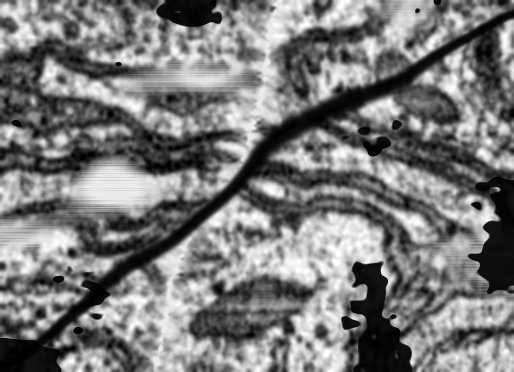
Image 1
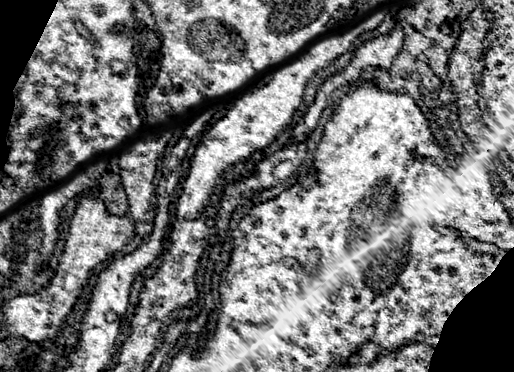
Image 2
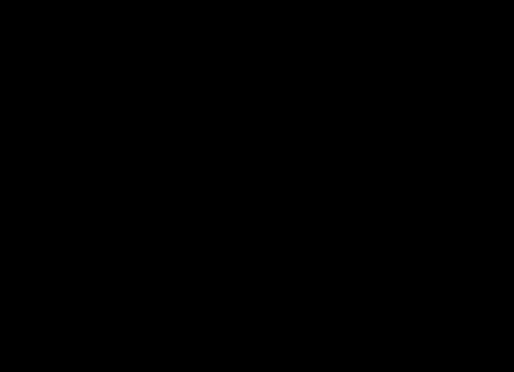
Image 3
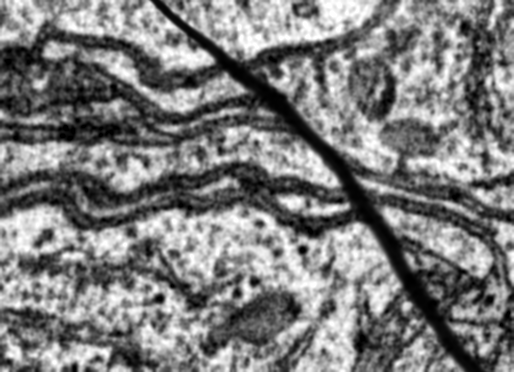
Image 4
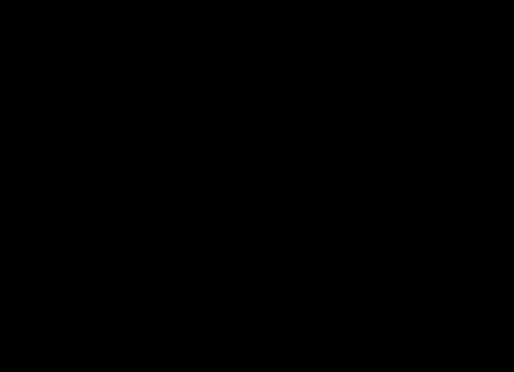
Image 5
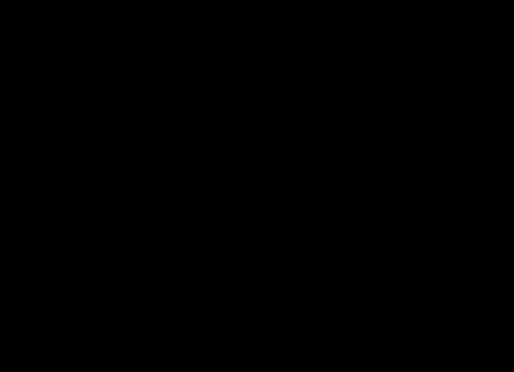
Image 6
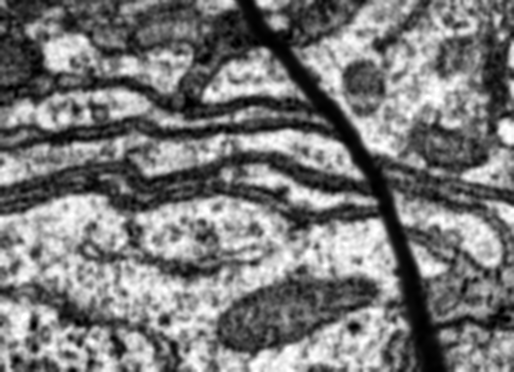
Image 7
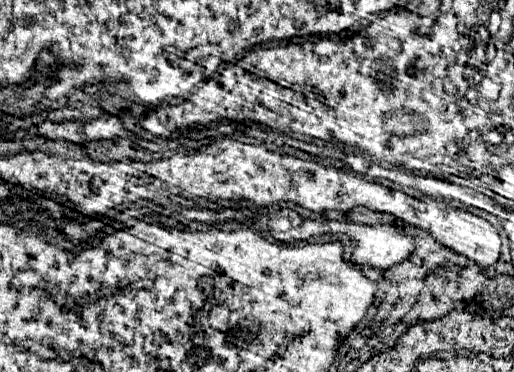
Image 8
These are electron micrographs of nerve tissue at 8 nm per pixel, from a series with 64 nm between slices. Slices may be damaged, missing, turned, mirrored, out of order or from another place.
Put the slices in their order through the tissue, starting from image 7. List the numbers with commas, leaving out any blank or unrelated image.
7, 2, 1, 4, 8

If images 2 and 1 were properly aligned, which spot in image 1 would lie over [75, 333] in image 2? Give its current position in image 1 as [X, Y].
[58, 119]

